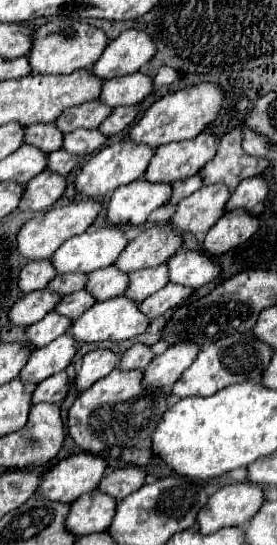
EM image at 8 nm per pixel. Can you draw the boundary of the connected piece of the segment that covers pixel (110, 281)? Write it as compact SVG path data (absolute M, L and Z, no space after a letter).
M108 266L88 276L86 290L90 290L90 294L96 300L108 300L108 298L124 294L126 286L128 286L128 274L118 270L116 266Z

